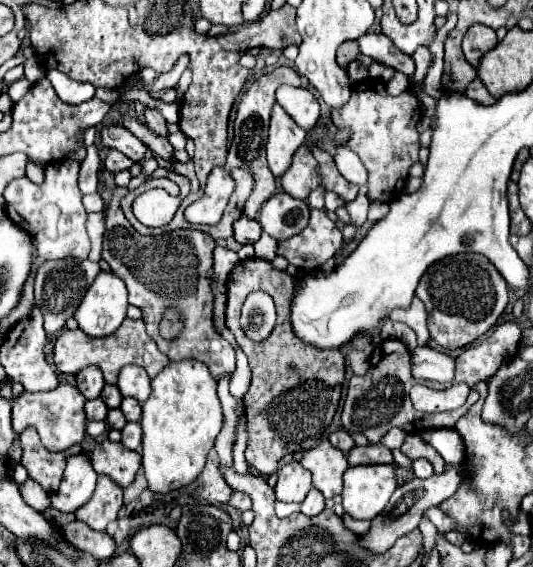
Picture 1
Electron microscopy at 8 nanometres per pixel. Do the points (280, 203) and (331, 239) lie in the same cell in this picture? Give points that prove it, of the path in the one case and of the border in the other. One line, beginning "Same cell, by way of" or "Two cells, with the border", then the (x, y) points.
Two cells, with the border (278, 241), (285, 241), (287, 240), (287, 238), (292, 238), (293, 236), (300, 234), (308, 226), (310, 220), (310, 209)

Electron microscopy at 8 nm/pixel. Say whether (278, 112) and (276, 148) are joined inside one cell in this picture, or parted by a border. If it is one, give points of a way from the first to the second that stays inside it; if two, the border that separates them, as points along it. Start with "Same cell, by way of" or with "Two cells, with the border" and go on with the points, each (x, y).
Same cell, by way of (282, 130)

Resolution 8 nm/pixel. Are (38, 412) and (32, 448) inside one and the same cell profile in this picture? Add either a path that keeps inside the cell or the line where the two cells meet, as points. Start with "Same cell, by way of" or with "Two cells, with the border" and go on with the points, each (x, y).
Two cells, with the border (19, 435), (21, 435), (25, 428), (34, 426), (34, 429), (37, 429), (39, 433), (41, 442), (51, 452), (66, 450), (69, 446), (79, 445)

